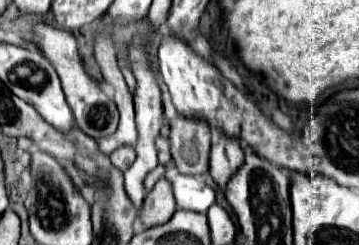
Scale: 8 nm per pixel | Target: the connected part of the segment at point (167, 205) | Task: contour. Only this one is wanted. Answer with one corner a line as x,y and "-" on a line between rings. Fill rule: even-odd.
159,179
155,187
149,191
149,195
143,201
143,207
139,211
139,219
145,227
157,227
161,223
167,223
175,211
175,199
173,191
167,179

